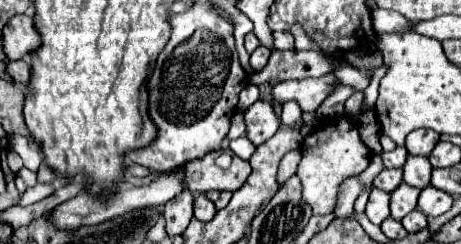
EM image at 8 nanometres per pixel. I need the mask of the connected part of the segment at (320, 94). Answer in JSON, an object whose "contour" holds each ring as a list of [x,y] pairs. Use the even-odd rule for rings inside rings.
{"contour":[[[324,75],[318,79],[298,79],[298,81],[286,81],[276,83],[272,87],[272,99],[276,103],[296,101],[304,113],[316,113],[318,105],[326,99],[326,95],[332,91],[332,87],[338,83],[334,75]]]}

